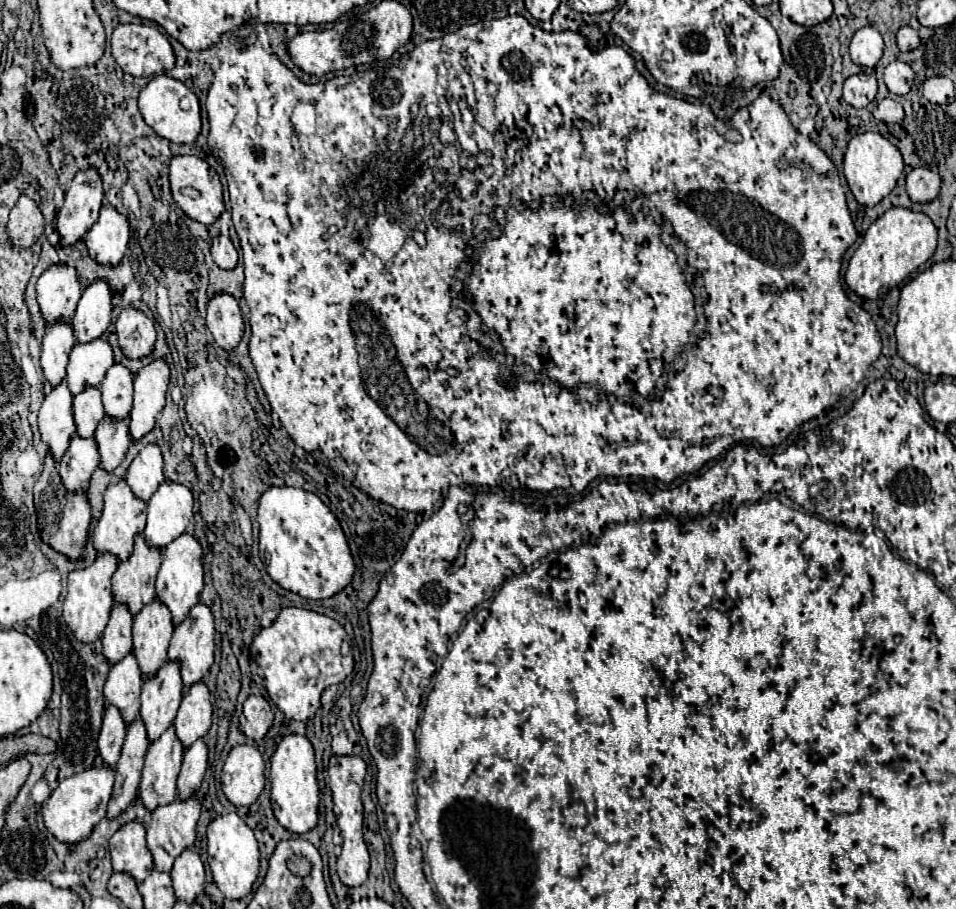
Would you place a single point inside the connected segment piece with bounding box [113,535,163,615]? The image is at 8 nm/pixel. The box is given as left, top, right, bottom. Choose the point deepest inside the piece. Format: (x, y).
(133, 581)

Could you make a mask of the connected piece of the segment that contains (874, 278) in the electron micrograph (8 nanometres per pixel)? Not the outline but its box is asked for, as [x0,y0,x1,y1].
[845,207,937,299]

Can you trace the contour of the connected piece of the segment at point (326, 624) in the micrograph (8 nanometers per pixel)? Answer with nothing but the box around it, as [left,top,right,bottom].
[250,607,351,721]

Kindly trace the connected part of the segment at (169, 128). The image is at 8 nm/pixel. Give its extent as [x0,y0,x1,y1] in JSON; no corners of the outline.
[139,75,201,143]

